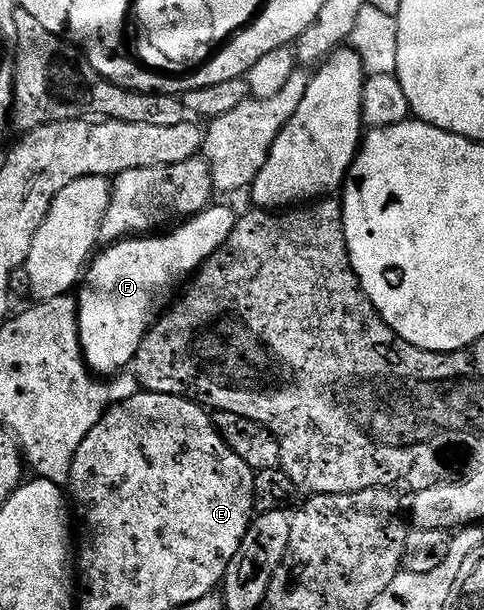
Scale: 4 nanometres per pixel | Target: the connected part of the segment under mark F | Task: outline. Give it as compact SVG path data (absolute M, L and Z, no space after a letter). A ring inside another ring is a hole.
M211 204L209 209L197 213L195 217L187 217L169 231L162 231L157 235L135 235L107 244L106 250L102 254L99 252L89 262L76 293L78 334L87 369L98 375L117 375L133 362L136 351L140 351L144 335L171 304L175 296L174 288L178 284L181 286L187 278L197 273L198 268L226 242L228 235L232 235L236 213L228 206L218 204Z

